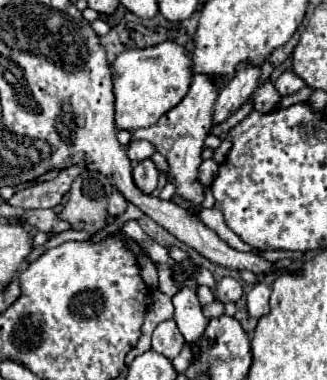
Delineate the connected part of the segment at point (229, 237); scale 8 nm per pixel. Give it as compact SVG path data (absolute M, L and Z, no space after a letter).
M215 207L203 209L203 211L199 213L199 219L201 219L209 229L213 229L225 243L229 243L233 249L237 249L237 251L253 251L249 245L245 245L245 243L225 225L221 211L217 211Z

